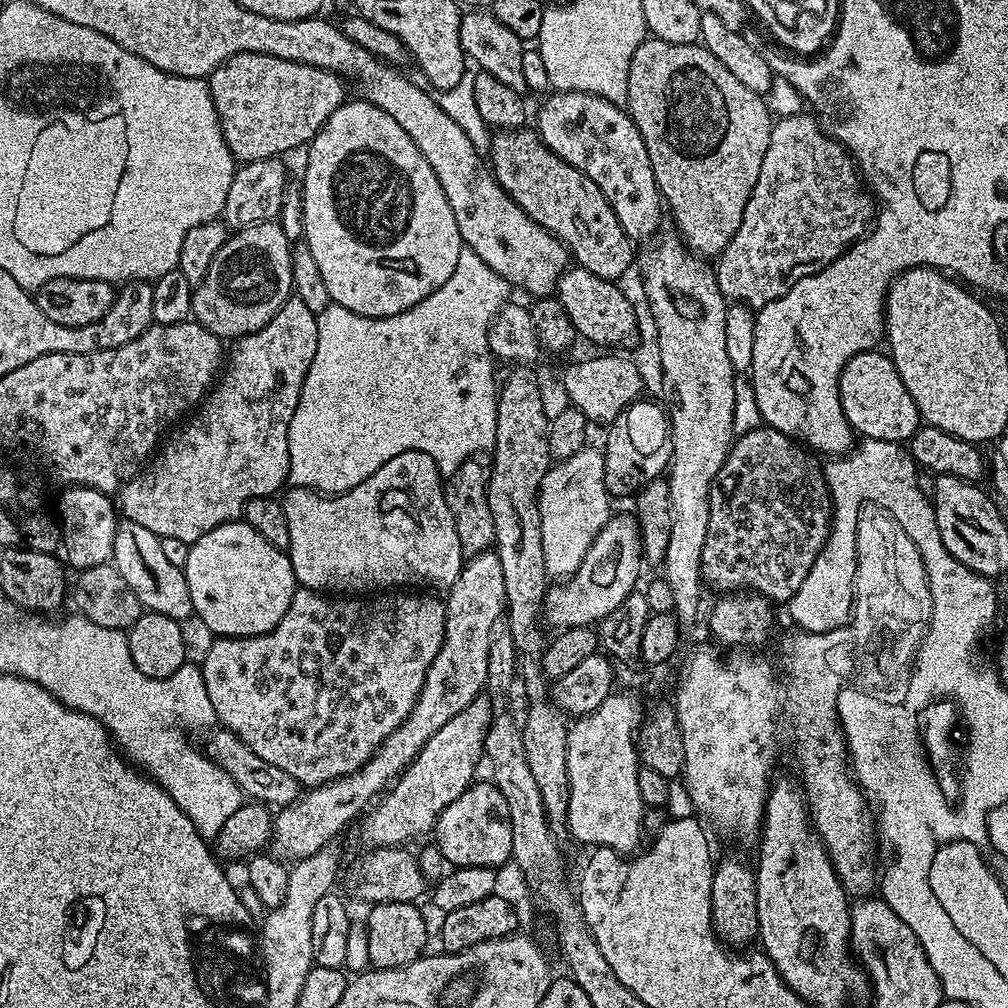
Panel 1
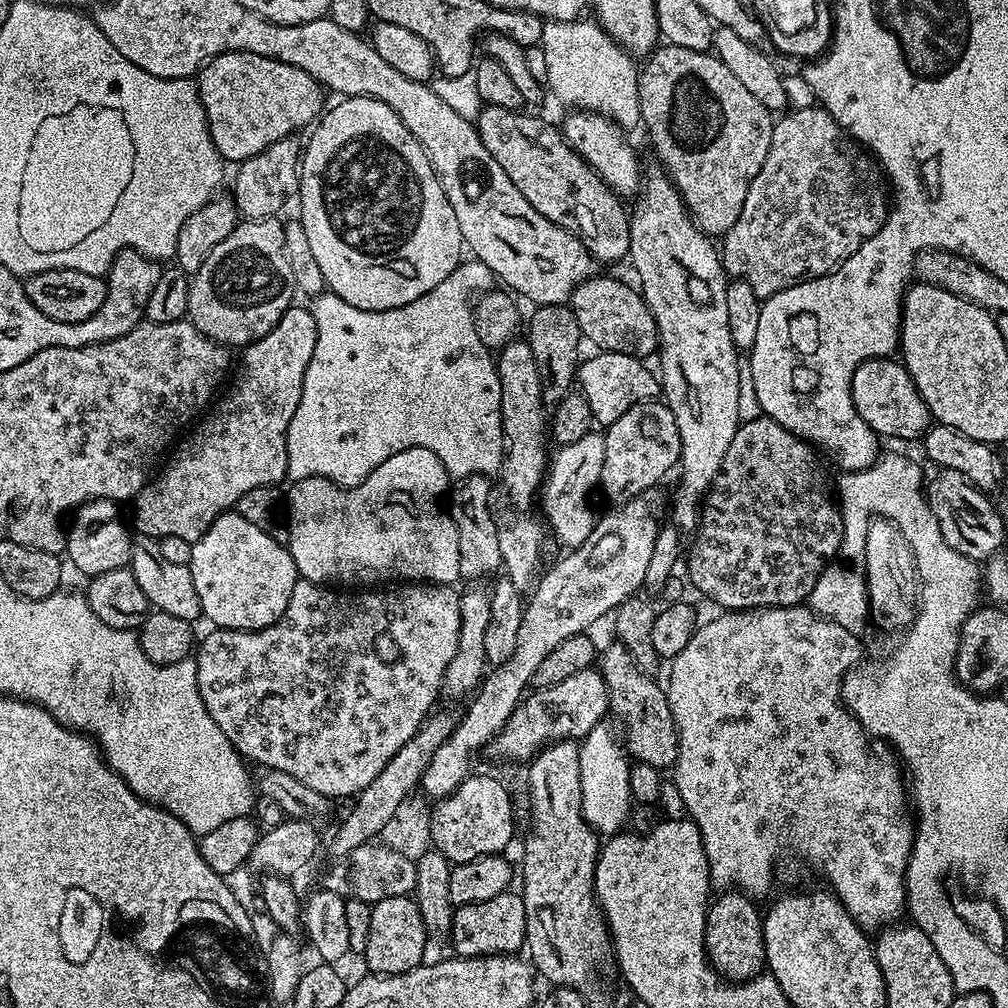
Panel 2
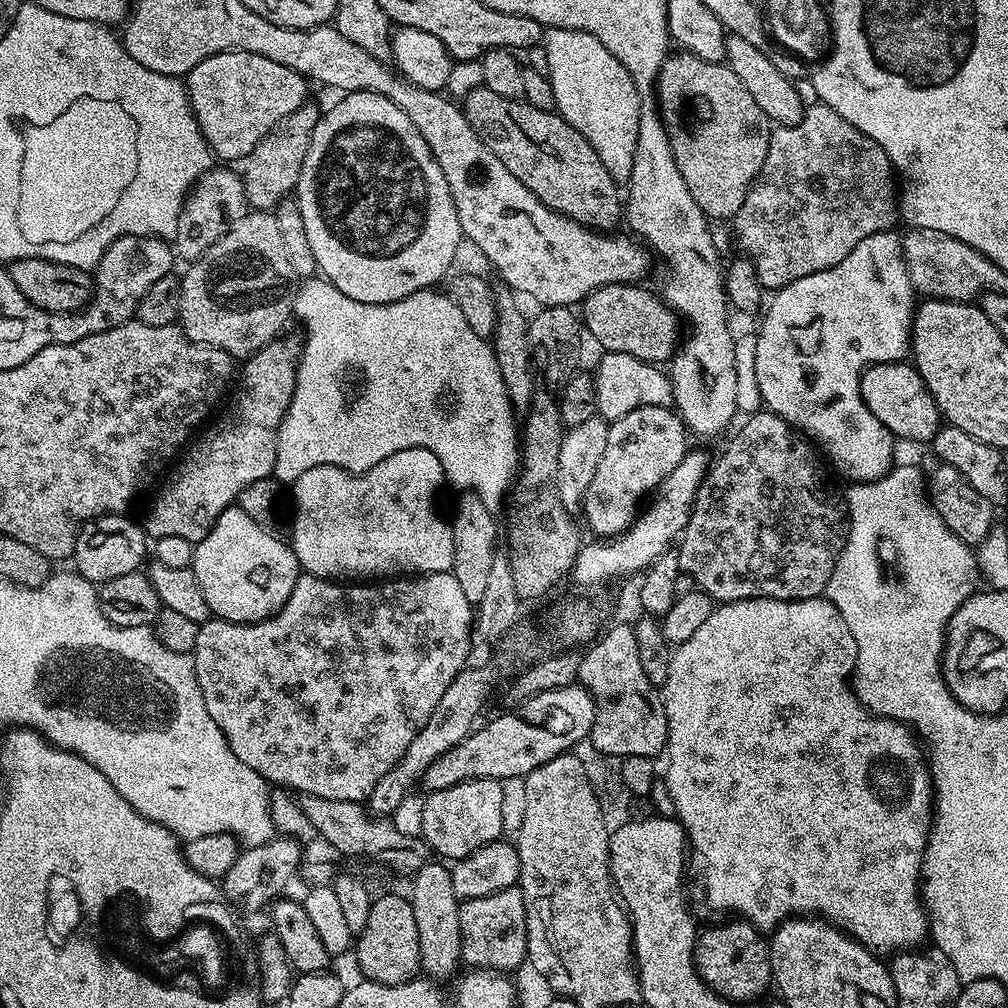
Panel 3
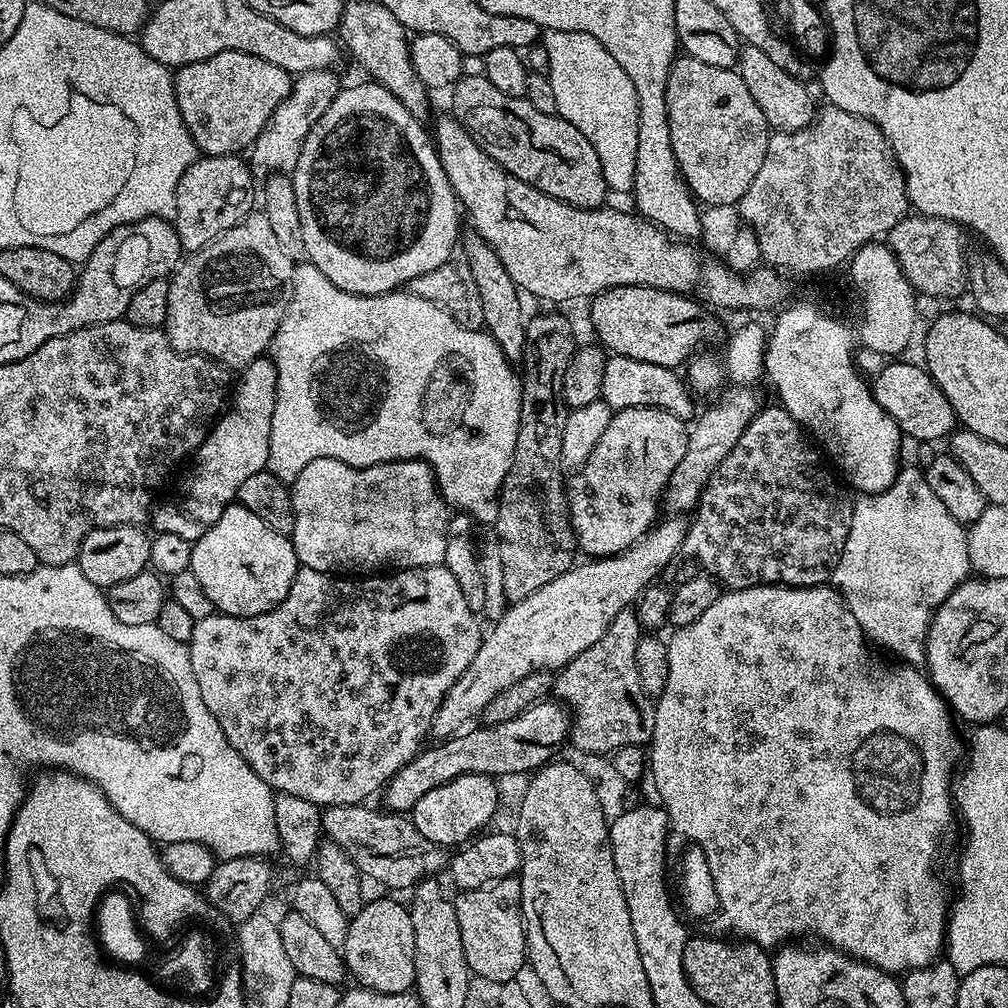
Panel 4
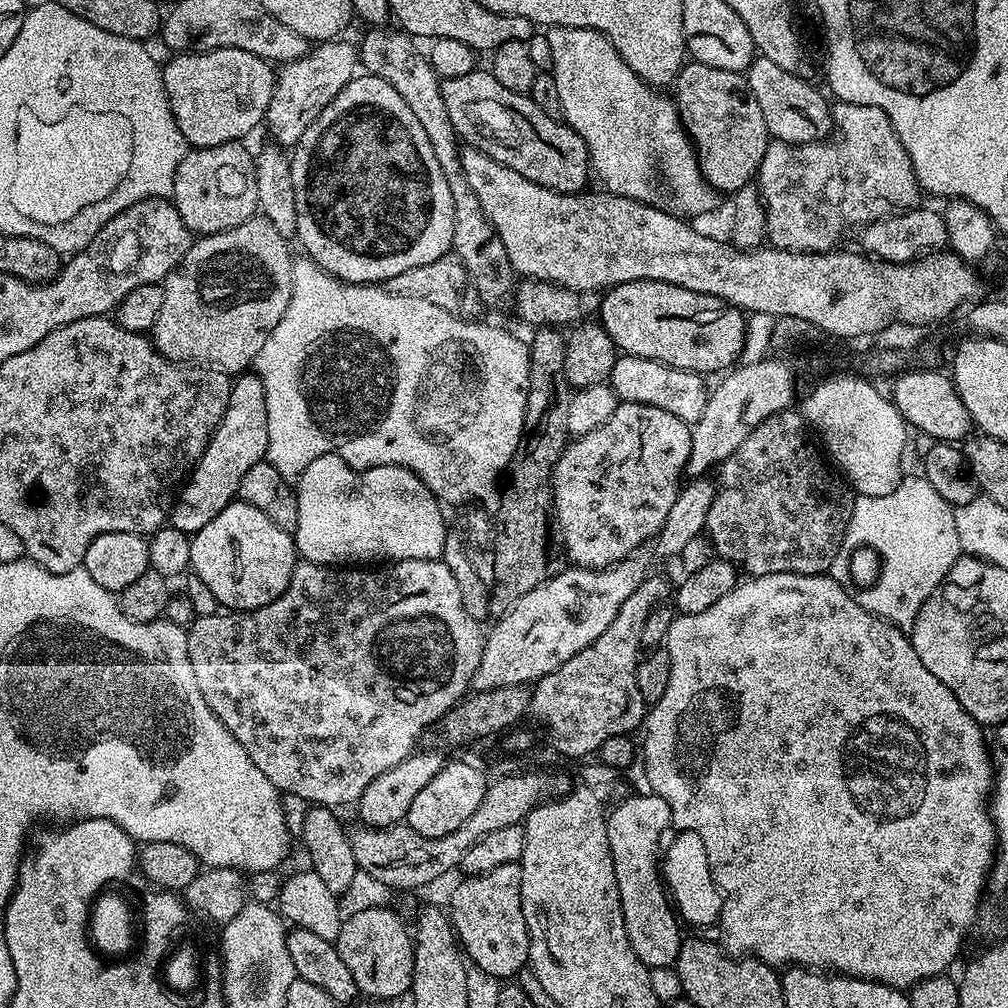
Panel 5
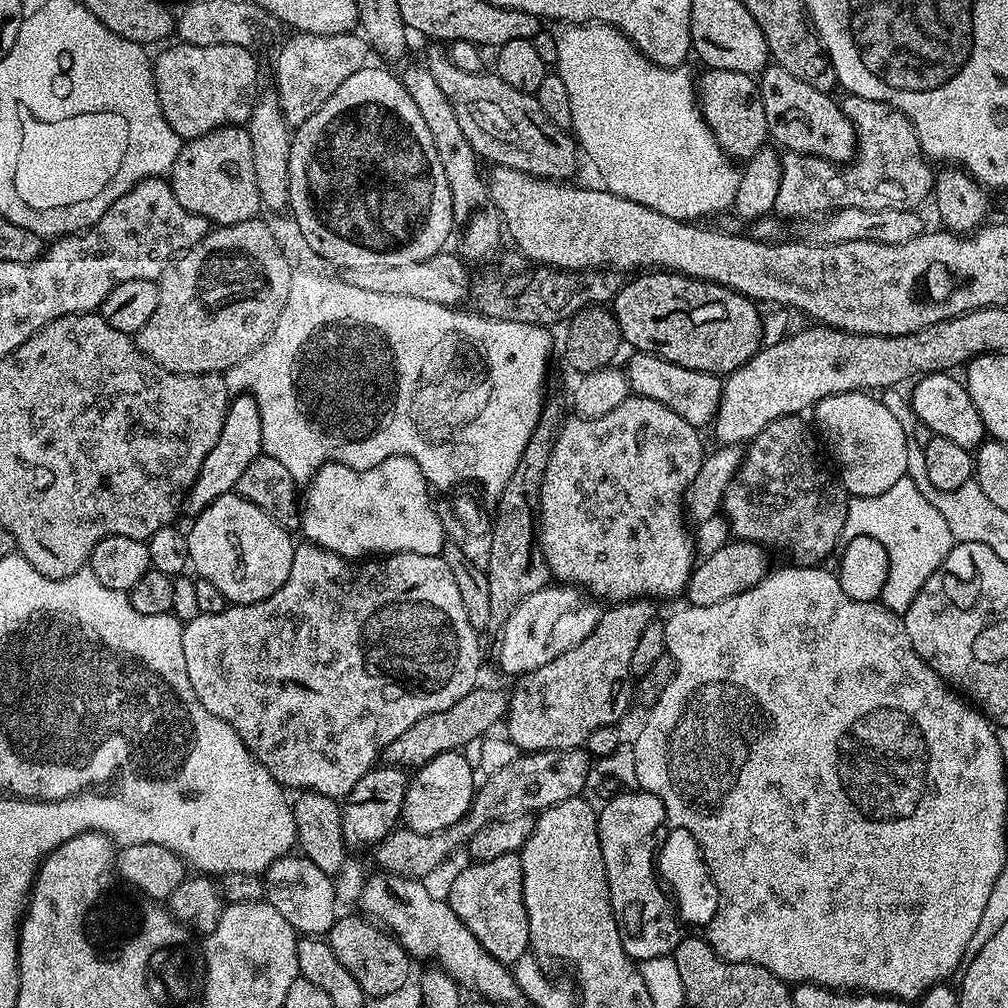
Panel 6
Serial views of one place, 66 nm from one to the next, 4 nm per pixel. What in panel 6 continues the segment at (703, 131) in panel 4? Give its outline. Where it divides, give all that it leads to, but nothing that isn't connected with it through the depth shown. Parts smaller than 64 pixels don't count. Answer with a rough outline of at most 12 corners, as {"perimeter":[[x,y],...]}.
{"perimeter":[[708,68],[704,121],[733,161],[769,139],[757,77]]}

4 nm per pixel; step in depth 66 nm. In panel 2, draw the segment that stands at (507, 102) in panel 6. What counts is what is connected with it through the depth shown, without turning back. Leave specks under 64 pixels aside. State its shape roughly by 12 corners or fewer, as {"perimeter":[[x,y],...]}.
{"perimeter":[[524,110],[475,120],[518,194],[597,261],[624,260],[630,212]]}

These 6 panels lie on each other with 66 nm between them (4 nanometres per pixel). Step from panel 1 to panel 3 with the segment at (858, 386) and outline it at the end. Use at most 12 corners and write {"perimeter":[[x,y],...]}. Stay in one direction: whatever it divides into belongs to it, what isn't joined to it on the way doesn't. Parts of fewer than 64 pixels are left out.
{"perimeter":[[908,362],[869,364],[865,406],[893,437],[927,445],[942,417]]}

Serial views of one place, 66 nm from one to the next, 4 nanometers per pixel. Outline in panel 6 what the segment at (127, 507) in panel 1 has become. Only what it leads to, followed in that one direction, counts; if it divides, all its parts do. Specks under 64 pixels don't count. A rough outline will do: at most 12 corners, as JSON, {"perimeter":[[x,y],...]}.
{"perimeter":[[233,395],[186,497],[199,514],[262,455],[258,402]]}

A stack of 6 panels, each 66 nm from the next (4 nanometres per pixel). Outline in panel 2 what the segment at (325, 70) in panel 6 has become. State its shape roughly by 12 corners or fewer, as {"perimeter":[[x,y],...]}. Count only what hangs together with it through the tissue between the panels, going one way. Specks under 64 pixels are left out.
{"perimeter":[[301,141],[243,161],[231,199],[243,219],[276,216],[300,191]]}

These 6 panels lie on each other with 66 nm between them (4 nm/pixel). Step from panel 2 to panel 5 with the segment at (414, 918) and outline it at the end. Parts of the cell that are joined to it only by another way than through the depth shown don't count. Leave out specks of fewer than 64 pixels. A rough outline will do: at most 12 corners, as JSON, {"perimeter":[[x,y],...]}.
{"perimeter":[[392,908],[340,921],[342,963],[365,997],[412,986],[414,936]]}

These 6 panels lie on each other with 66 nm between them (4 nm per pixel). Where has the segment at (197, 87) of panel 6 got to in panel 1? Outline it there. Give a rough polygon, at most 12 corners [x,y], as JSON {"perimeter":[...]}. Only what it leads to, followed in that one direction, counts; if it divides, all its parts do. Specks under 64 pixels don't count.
{"perimeter":[[253,52],[207,82],[232,156],[311,144],[335,72]]}

